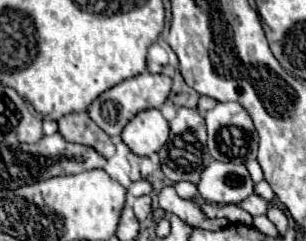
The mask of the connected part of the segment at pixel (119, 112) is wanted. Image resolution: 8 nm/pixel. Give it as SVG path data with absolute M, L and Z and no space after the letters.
M140 73L132 79L126 79L122 83L118 83L116 87L108 89L106 93L102 93L88 109L88 115L92 117L92 121L104 129L108 135L118 135L124 125L140 111L146 111L146 107L162 107L166 97L170 95L172 89L172 79L166 75L154 75L154 73Z

